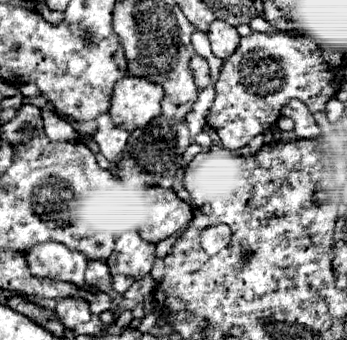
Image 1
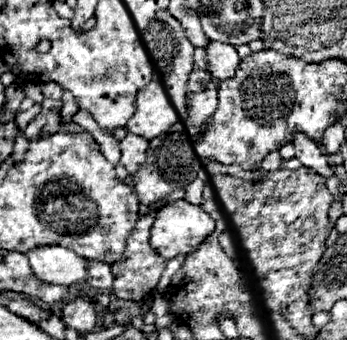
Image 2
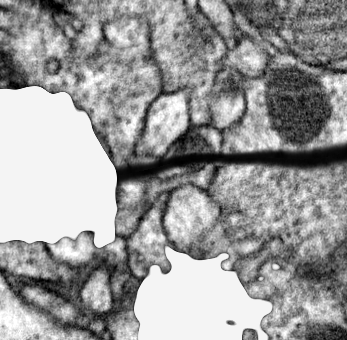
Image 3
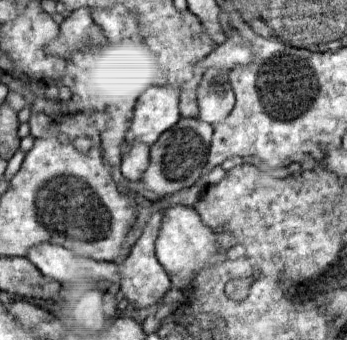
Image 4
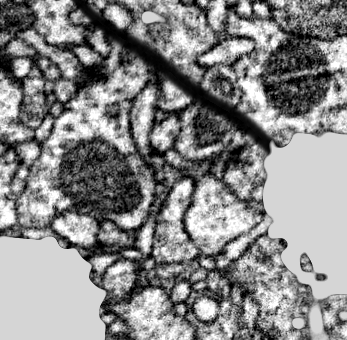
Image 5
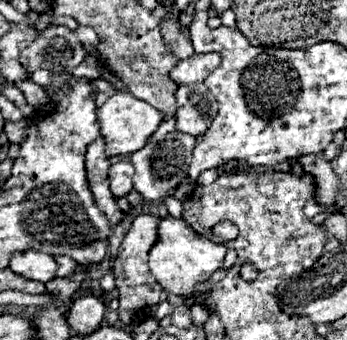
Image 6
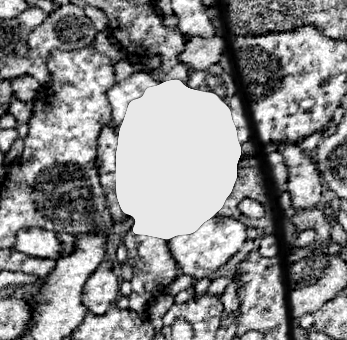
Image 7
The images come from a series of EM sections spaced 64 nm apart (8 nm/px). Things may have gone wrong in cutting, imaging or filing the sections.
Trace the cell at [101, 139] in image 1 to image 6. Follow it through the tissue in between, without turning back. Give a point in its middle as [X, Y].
[121, 174]

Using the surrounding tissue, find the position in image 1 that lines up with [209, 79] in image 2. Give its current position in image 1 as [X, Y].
[207, 60]

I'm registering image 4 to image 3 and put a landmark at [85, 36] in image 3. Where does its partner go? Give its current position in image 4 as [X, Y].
[73, 20]

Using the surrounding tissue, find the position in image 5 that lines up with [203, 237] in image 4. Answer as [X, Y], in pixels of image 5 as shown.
[231, 205]

